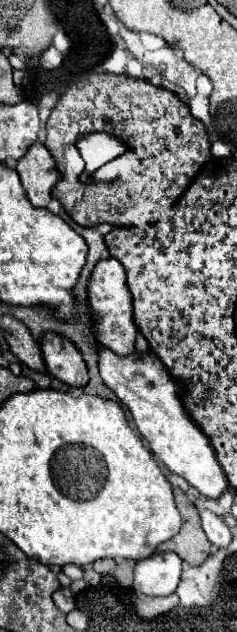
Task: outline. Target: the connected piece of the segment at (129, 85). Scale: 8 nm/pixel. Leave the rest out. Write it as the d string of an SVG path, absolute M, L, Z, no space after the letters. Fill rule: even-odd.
M111 73L89 75L87 79L73 83L59 97L47 121L45 147L55 159L61 175L59 183L53 187L53 197L81 227L95 227L101 223L109 223L113 227L143 227L157 223L161 215L171 209L179 201L179 197L183 197L187 185L191 185L203 163L211 159L211 143L207 139L203 123L189 113L189 107L181 103L175 93L163 87L155 87L145 79ZM87 133L115 133L115 137L123 137L123 141L131 145L131 153L123 153L123 157L109 161L92 174L93 183L83 185L79 181L79 175L83 173L83 157L79 149L75 149L75 141L79 141L79 135Z

